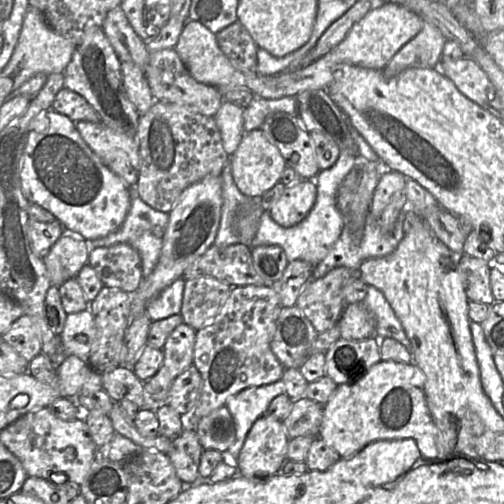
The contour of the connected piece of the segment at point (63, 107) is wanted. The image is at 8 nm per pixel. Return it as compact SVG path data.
M63 87L55 96L52 107L56 112L63 114L74 122L100 122L96 110L79 94Z

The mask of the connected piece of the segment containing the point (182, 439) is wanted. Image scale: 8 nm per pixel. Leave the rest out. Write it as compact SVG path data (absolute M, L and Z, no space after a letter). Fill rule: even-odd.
M184 428L172 439L167 455L182 482L192 483L200 477L198 467L203 451L198 435L192 428Z

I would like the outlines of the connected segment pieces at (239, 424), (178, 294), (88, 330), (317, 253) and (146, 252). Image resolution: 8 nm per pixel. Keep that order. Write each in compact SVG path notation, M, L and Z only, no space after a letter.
M281 379L271 384L249 387L227 400L225 405L233 417L236 430L235 442L228 449L228 453L235 459L238 458L254 422L265 415L272 400L283 393L285 384Z
M179 278L150 300L146 314L151 321L158 321L180 314L186 280Z
M87 309L67 314L59 342L66 356L86 359L96 337L96 324L92 312Z
M340 151L336 162L331 167L320 170L317 174L315 178L316 201L308 215L294 226L282 227L272 219L268 210L264 210L256 235L249 247L278 245L284 249L289 262L304 260L313 266L319 264L340 238L344 228L345 218L337 207L337 193L345 177L355 166L356 156Z
M135 192L132 193L131 205L122 225L110 234L88 241L89 247L109 247L117 243L126 243L135 248L141 258L142 277L147 278L154 270L163 246L163 236L169 222L167 212L153 209L146 204Z

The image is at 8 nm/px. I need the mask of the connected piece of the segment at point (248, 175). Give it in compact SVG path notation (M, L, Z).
M258 128L246 132L236 151L230 156L229 164L235 184L248 198L259 198L276 183L287 166L278 148L272 144L264 132Z

